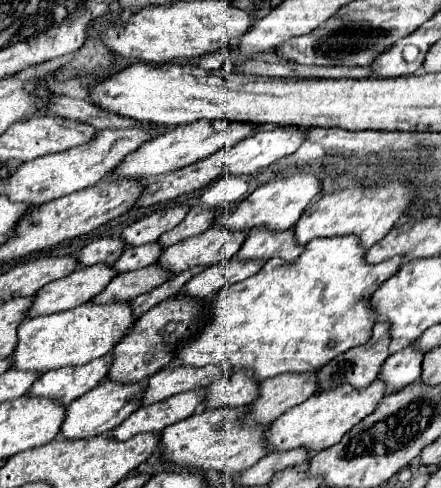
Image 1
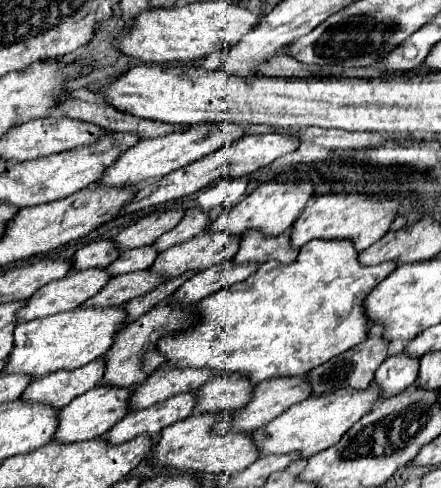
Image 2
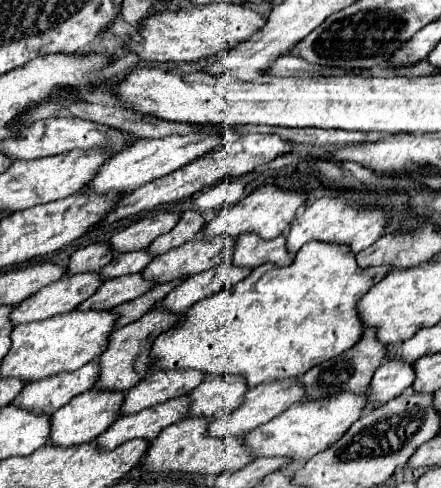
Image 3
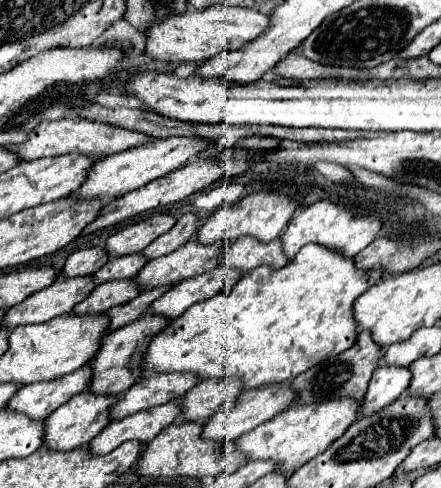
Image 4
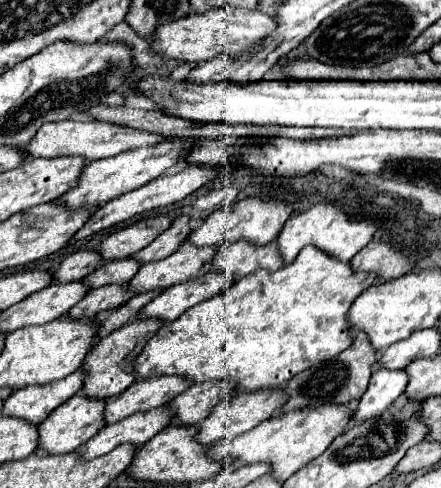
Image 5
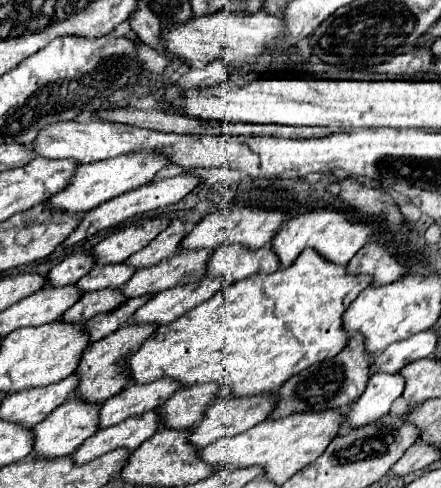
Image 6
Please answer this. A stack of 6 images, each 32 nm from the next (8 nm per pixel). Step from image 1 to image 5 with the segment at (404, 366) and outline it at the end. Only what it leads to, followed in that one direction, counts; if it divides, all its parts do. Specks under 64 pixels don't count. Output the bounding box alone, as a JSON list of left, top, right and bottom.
[352,370,408,424]

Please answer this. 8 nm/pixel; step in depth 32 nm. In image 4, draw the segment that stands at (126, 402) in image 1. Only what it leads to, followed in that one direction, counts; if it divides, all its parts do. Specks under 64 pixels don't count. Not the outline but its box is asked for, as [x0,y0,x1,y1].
[44,394,116,452]

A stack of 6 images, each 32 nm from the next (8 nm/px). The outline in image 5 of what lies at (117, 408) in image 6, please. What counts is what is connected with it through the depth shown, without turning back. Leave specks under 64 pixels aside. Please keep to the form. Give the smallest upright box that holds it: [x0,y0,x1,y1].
[104,376,190,424]

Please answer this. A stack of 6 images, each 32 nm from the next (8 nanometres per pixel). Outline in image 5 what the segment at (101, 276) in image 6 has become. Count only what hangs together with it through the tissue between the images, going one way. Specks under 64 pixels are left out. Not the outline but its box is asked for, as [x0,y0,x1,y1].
[82,258,138,290]

